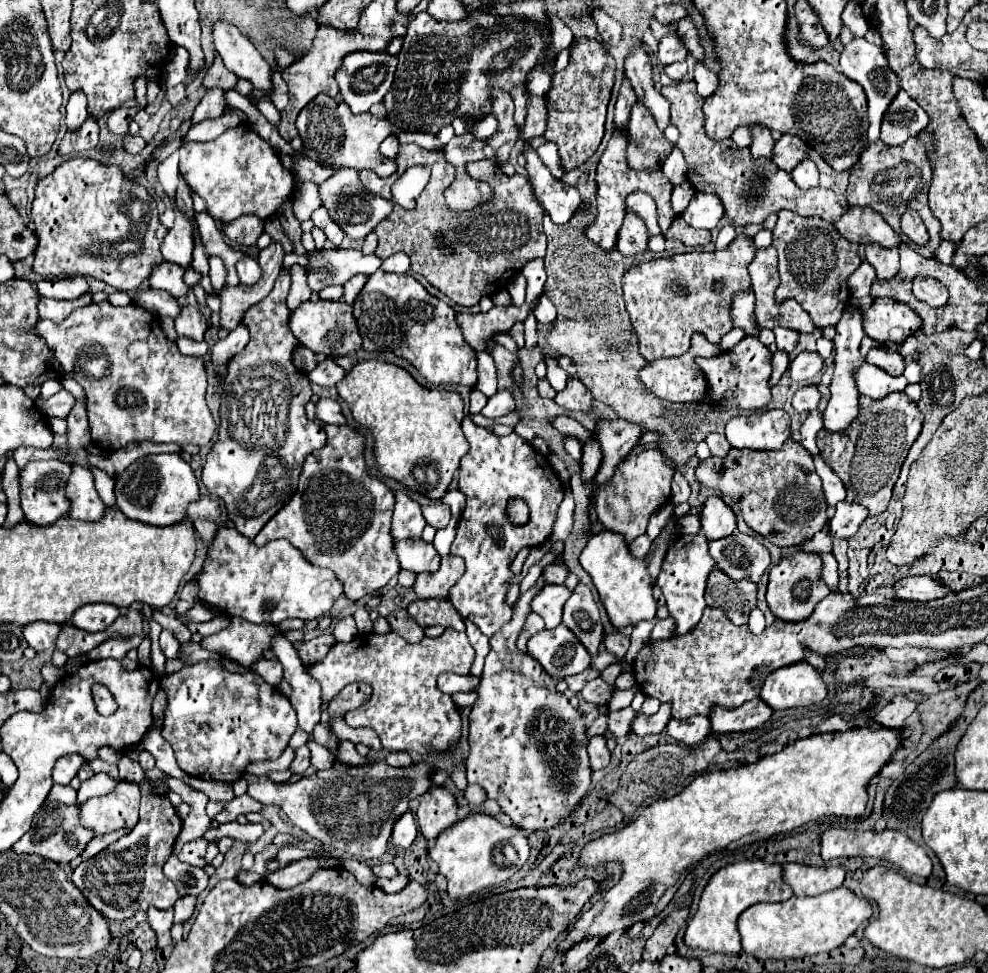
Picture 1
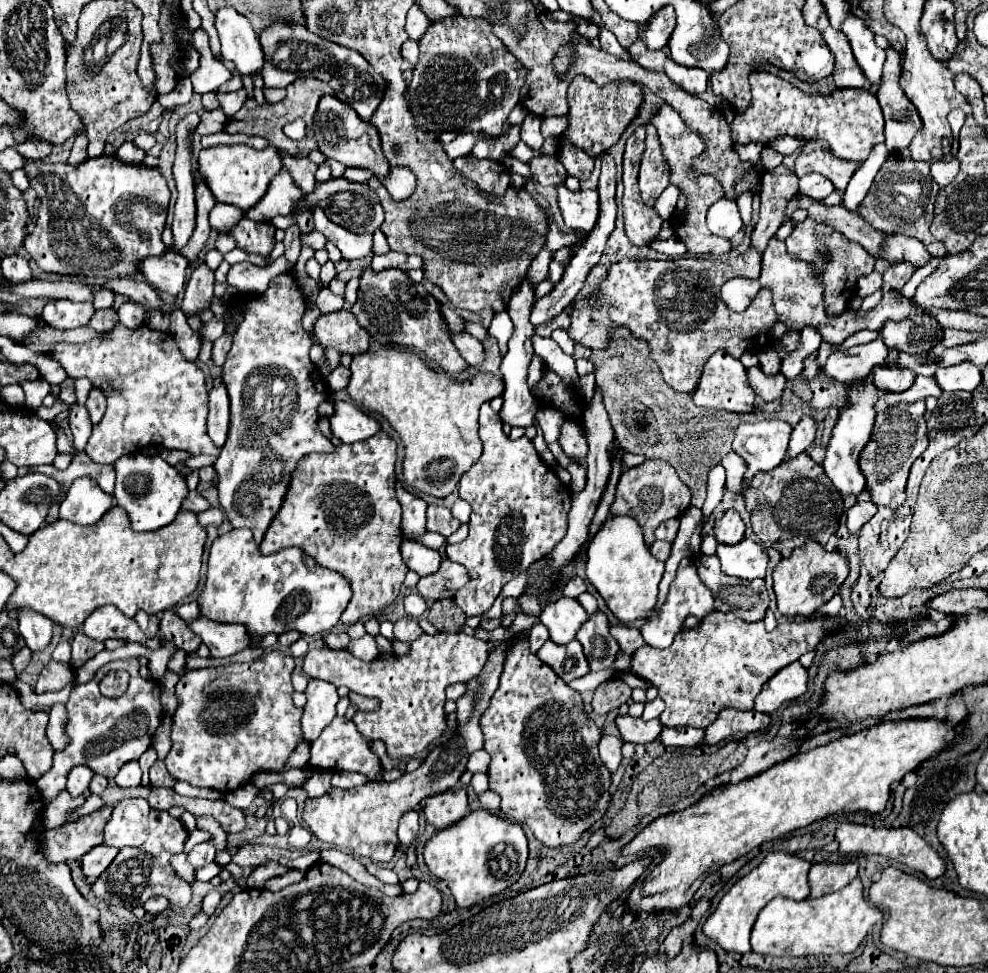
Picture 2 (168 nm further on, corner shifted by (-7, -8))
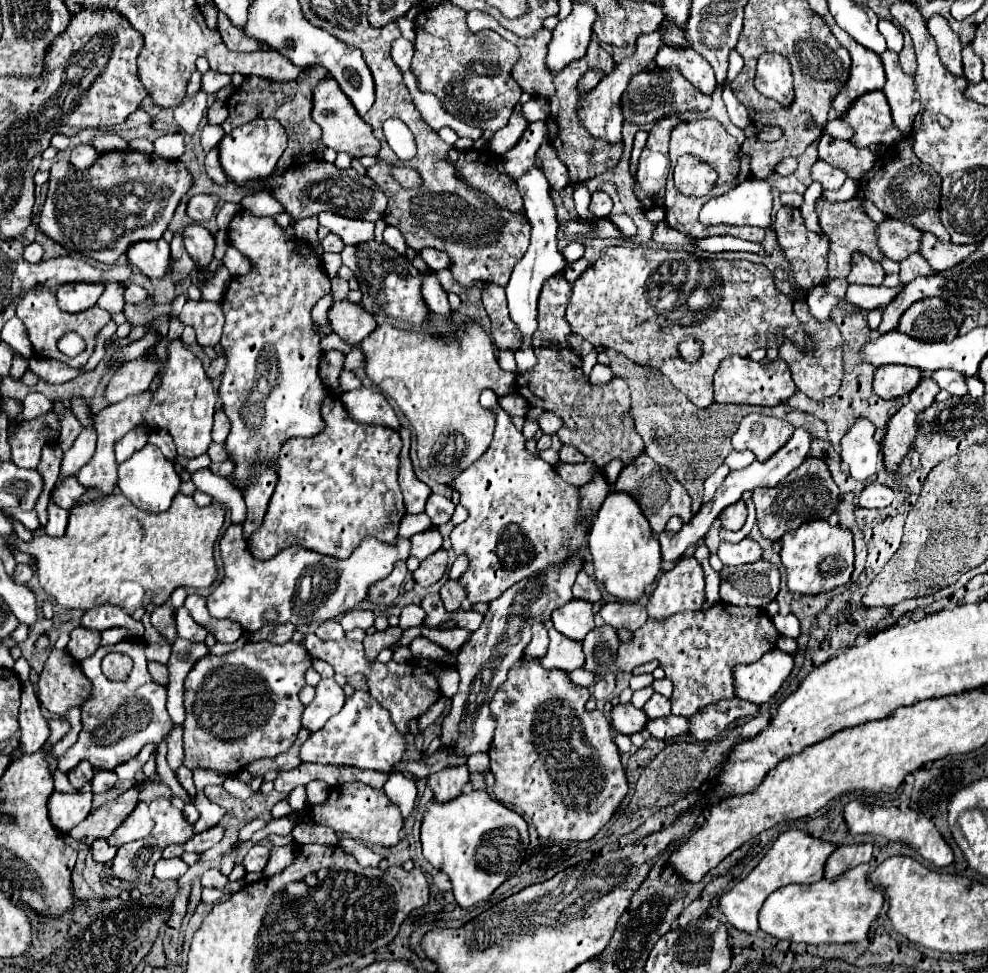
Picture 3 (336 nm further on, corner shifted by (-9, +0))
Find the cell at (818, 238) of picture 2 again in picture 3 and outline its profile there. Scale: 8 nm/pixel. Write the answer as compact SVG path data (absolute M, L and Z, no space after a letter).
M821 197L821 199L817 199L815 209L817 209L817 215L819 215L821 229L825 231L825 235L831 241L829 261L827 261L829 277L833 277L833 279L847 277L849 271L851 271L851 253L855 253L855 251L861 251L861 253L869 255L874 261L881 261L885 257L879 251L879 245L877 245L877 223L865 213L865 209L861 205L861 199L831 203L831 201Z

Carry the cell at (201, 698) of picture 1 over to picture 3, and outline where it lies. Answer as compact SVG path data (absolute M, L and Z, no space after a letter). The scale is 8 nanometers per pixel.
M269 641L245 643L241 649L225 653L221 657L207 655L199 659L185 679L185 767L205 767L223 773L237 773L245 769L251 761L257 761L261 757L277 757L279 753L285 753L293 745L301 729L303 705L297 695L305 685L305 671L309 667L311 657L305 645L291 641L283 645L275 645Z

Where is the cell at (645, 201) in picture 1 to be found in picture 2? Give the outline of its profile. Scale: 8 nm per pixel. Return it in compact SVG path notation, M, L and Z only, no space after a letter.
M647 125L645 153L639 169L639 189L641 189L643 203L653 207L657 197L663 193L667 185L669 185L669 165L661 153L661 143L655 127Z

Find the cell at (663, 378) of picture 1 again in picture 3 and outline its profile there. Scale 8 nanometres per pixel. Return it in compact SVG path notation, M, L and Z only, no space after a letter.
M739 355L721 361L713 385L715 385L717 403L747 403L747 405L767 405L767 407L785 403L797 391L789 375L789 367L783 359L775 359L775 361L765 359L761 363L755 363L749 357L739 357Z

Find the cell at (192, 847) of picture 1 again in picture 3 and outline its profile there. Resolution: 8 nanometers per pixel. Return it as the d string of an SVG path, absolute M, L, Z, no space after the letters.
M221 825L209 827L207 831L203 831L203 833L197 833L197 835L193 835L189 841L185 841L183 849L185 849L187 853L203 853L203 851L211 849L213 845L217 845L217 843L221 841L223 833L225 833L225 829L223 829Z

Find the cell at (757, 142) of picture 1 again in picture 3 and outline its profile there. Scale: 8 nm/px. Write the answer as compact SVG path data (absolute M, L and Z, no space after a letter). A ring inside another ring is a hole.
M619 245L619 247L607 247L607 249L603 249L601 251L601 257L597 259L597 263L591 267L591 269L587 269L575 283L573 283L573 295L571 295L571 299L569 299L569 305L567 305L567 313L565 313L565 319L567 319L567 323L571 325L571 331L573 333L577 333L577 335L581 335L585 341L589 341L593 347L599 347L599 345L605 345L605 347L611 347L611 349L615 349L615 351L619 351L619 353L623 353L623 355L627 355L627 359L631 359L633 363L637 363L637 365L643 365L643 367L651 367L651 369L655 369L655 371L659 371L659 373L663 373L671 383L673 383L673 387L675 389L679 389L695 407L699 407L699 409L707 409L707 405L713 405L715 403L715 399L713 399L713 373L717 371L717 365L725 359L725 357L731 357L731 355L741 355L741 357L747 357L753 349L759 349L759 347L763 347L763 349L769 349L769 347L775 347L775 349L779 349L781 345L783 345L783 341L785 339L791 339L798 349L802 352L813 353L815 351L813 341L808 338L807 333L801 328L799 325L799 319L795 317L795 313L793 313L793 301L789 301L789 295L785 295L785 293L781 293L777 287L775 287L775 283L773 283L773 275L771 275L771 271L765 267L765 265L757 265L757 263L751 263L751 261L725 261L725 259L695 259L695 257L691 257L689 253L683 253L683 251L667 251L667 249L647 249L647 247L625 247L625 245ZM689 271L697 271L697 279L691 283L691 279L687 281L687 277L689 277ZM683 281L687 281L689 283L689 287L685 289L685 291L681 291L681 285L683 285ZM685 335L693 335L693 337L697 337L701 343L703 343L703 355L701 355L701 359L697 361L697 363L685 363L681 357L679 357L679 353L677 353L677 345L685 339Z

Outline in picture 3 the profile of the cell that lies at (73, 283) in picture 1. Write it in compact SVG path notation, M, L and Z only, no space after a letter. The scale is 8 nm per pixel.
M129 285L129 287L125 287L125 303L141 303L147 297L149 297L149 293L141 285Z

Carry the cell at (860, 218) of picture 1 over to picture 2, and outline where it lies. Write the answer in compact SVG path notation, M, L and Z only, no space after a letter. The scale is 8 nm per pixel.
M887 235L879 249L879 257L889 263L909 261L915 267L921 267L931 259L931 255L925 251L921 241L905 235Z

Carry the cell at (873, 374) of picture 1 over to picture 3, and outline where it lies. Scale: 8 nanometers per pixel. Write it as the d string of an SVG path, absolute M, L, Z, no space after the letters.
M939 369L937 373L929 373L929 375L935 379L935 383L941 389L947 389L955 397L963 397L963 395L969 393L963 373L957 373L957 371L951 371L951 369Z

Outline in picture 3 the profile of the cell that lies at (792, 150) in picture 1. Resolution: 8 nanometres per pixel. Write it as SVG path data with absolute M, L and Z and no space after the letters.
M823 135L819 139L819 159L843 169L853 179L861 179L873 169L875 153L869 147L857 149L849 141L841 141L841 139L833 139L831 135Z

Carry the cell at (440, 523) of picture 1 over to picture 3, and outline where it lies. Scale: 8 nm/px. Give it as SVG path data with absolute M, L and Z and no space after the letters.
M433 493L433 495L427 499L425 513L429 515L429 519L431 519L431 523L433 523L435 527L447 523L447 521L451 519L453 511L455 511L455 505L453 505L447 497L443 497L443 495L435 495L435 493Z

